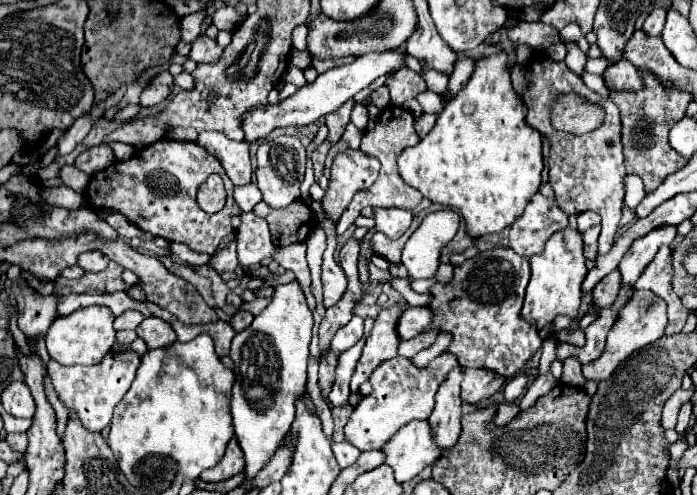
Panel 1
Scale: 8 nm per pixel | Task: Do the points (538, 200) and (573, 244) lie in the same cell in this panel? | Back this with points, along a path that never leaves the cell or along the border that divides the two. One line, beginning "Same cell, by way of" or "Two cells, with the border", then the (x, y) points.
Two cells, with the border (529, 258), (543, 253), (545, 243), (549, 240), (549, 237), (557, 234), (557, 231), (563, 231), (563, 229), (568, 227)

